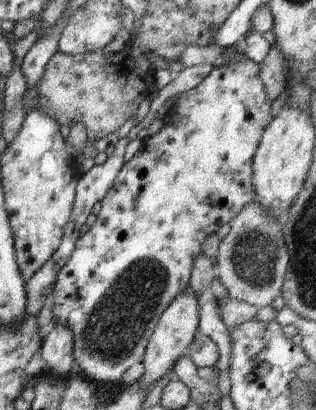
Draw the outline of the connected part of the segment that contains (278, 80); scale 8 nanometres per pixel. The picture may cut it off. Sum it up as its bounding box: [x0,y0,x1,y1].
[259,46,290,102]

